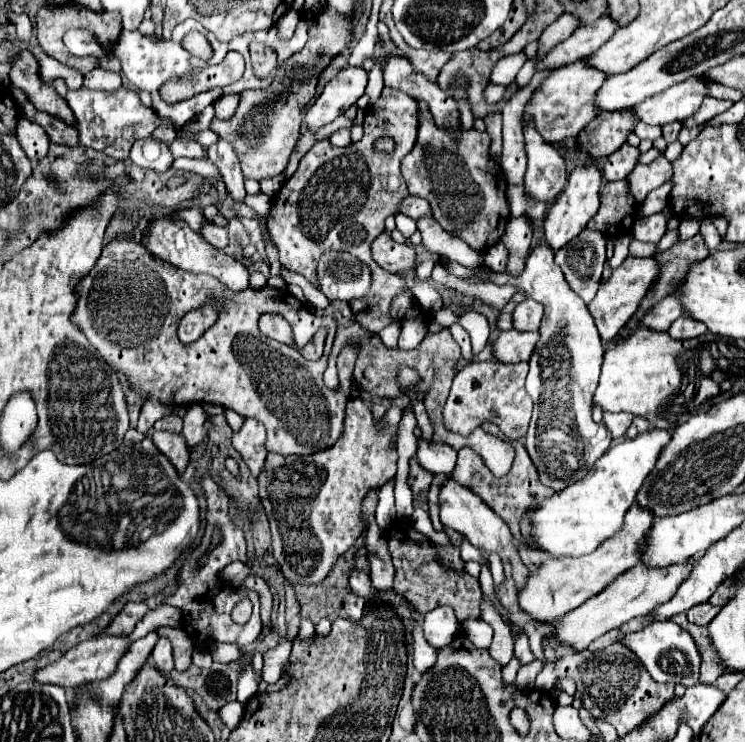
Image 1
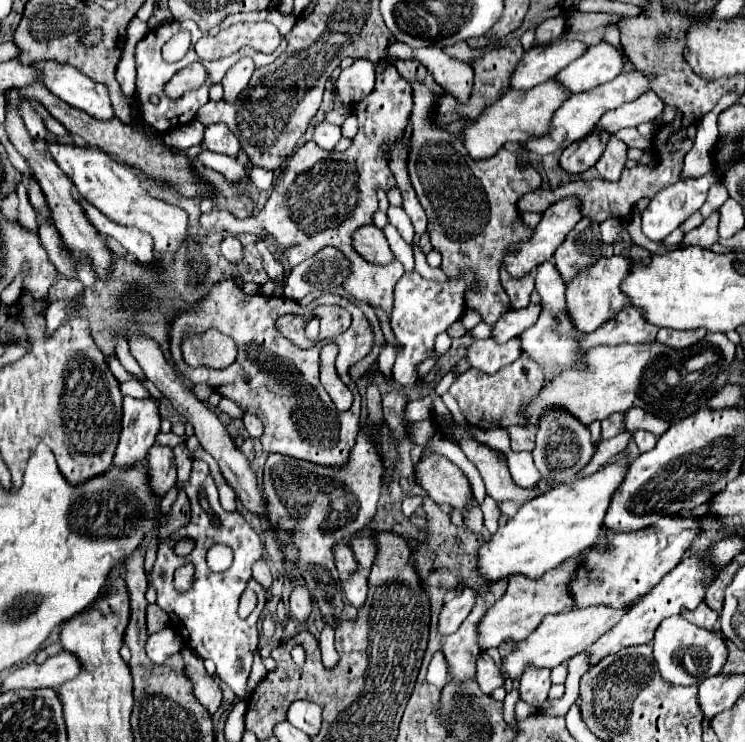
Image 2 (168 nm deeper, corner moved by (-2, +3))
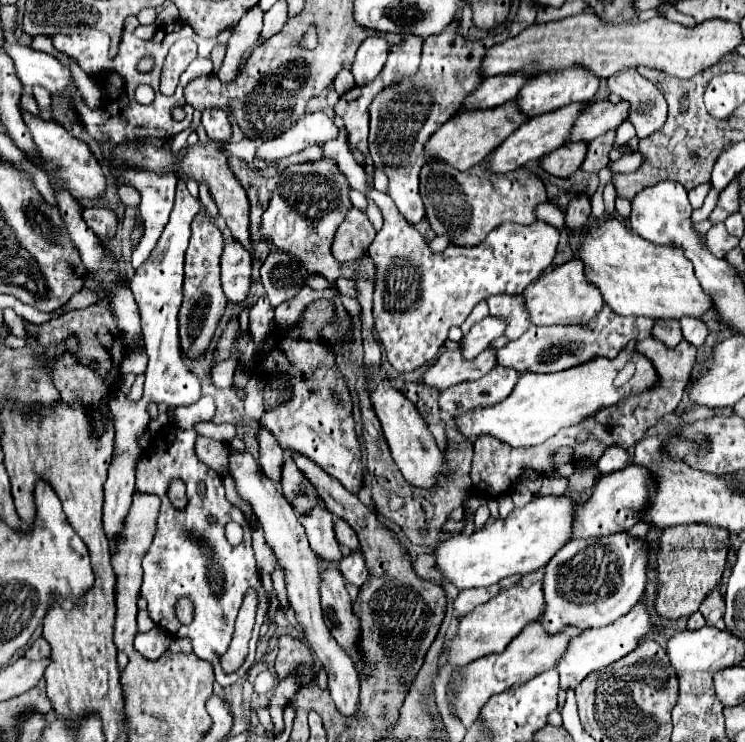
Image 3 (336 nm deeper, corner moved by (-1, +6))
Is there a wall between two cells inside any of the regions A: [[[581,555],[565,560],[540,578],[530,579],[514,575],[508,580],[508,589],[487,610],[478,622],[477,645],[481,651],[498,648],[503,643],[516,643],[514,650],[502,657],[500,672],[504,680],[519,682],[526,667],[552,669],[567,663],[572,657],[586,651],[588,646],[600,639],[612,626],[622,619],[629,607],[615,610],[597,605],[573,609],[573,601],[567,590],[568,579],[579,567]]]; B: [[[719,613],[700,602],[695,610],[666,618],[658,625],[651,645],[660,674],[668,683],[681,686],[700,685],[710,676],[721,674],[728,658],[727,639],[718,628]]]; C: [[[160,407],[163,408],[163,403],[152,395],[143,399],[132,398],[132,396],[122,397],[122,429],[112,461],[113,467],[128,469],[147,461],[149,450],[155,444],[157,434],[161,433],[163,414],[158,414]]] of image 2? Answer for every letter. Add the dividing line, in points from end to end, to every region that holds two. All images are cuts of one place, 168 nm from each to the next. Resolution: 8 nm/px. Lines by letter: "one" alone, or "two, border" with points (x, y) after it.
A: two, border (572, 609), (546, 615), (524, 639), (516, 643)
B: two, border (682, 617), (706, 629), (717, 628)
C: one

